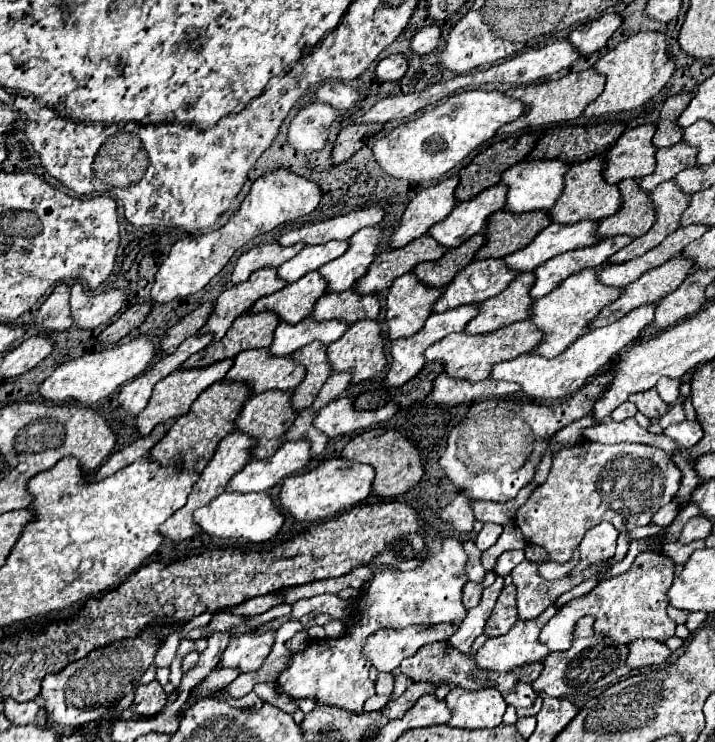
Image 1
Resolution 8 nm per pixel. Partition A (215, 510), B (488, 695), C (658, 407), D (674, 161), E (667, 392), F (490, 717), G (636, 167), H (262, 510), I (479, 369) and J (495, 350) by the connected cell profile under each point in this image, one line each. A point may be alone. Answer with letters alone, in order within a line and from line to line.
A H
B F
C
D
E
G
I J

